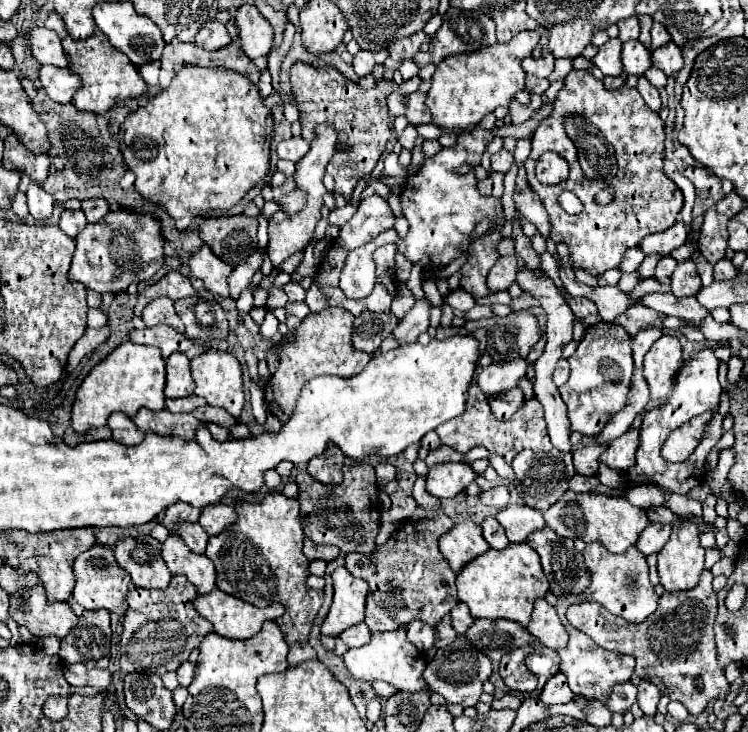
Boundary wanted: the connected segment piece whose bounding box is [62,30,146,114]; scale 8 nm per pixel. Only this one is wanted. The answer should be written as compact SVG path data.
M96 30L86 40L74 40L66 36L62 40L62 46L68 56L68 62L72 64L70 70L82 78L82 88L78 90L78 94L74 94L72 100L72 104L78 110L104 114L108 108L116 106L118 102L128 98L138 98L146 92L146 82L142 80L138 68L126 58L126 54L114 50L114 46L110 46L110 40L100 30Z

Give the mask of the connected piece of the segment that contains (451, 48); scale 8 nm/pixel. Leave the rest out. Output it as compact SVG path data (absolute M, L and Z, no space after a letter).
M448 8L440 30L430 42L430 50L418 52L414 62L424 68L426 64L438 64L446 56L476 52L490 44L496 44L496 28L486 14Z

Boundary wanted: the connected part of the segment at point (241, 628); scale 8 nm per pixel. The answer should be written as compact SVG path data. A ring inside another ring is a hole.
M218 588L206 596L194 600L194 608L200 616L212 622L214 632L226 638L246 640L260 632L264 620L276 620L284 614L282 604L270 604L266 608L250 606Z

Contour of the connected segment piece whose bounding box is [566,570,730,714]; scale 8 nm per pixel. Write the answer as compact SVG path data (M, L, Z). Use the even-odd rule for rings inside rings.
M704 570L700 574L700 582L694 590L682 590L682 592L664 592L660 596L656 612L642 624L630 624L610 612L604 610L604 606L596 602L582 602L582 604L572 604L566 612L568 622L588 634L598 646L606 650L616 650L624 654L632 654L636 658L636 674L644 680L654 682L662 694L666 694L670 700L678 700L686 706L690 714L700 714L710 700L720 698L730 692L730 684L726 680L726 674L722 666L718 666L716 658L716 646L714 646L714 618L716 618L716 592L712 590L712 572Z

